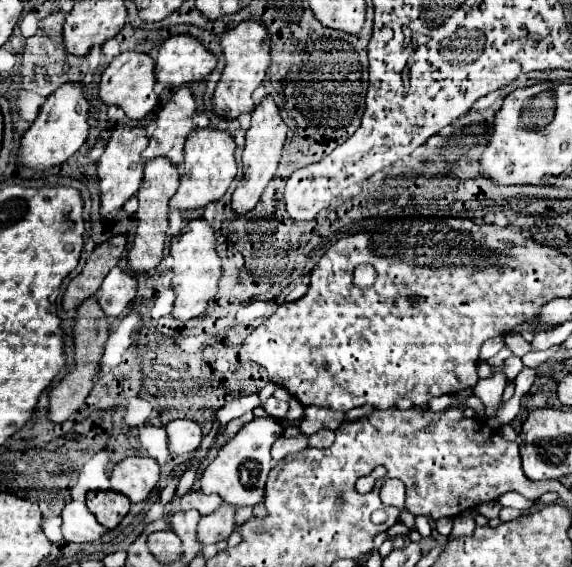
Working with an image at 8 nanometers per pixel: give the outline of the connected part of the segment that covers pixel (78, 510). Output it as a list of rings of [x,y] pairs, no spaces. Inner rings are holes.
[[[69,500],[63,508],[63,536],[69,542],[93,542],[105,528],[85,506],[85,500]]]

